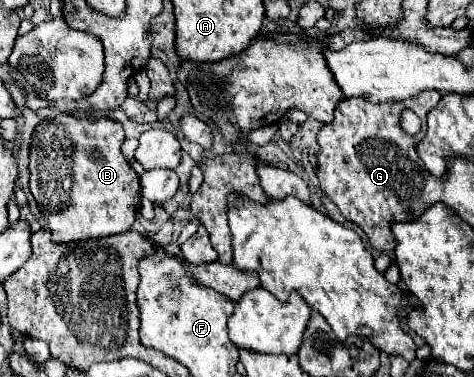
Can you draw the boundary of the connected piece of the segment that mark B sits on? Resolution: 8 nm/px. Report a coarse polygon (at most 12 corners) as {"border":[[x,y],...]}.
{"border":[[45,118],[31,194],[53,242],[127,232],[141,186],[111,118]]}

